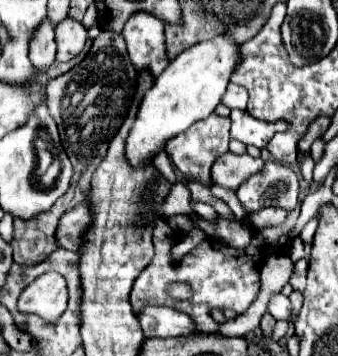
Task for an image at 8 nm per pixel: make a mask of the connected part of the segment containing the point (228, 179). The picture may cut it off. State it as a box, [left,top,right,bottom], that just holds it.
[211,153,265,191]

